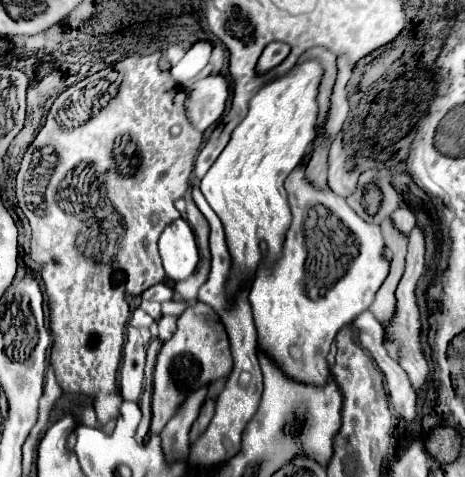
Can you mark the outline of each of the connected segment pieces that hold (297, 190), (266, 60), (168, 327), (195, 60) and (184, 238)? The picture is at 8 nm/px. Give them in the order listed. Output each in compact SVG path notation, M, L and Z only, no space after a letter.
M304 164L296 166L292 174L286 178L288 202L292 208L292 226L286 234L282 258L274 264L274 268L260 268L252 286L250 286L250 306L254 314L254 324L258 330L258 348L276 362L276 366L292 380L302 384L324 386L330 378L328 368L328 352L334 336L346 324L370 308L374 302L374 294L382 286L388 276L388 260L382 256L384 240L380 234L380 226L364 222L344 198L336 196L330 190L318 190L308 184L304 176Z
M272 42L272 44L268 44L268 46L264 48L258 64L256 64L256 72L264 74L264 72L272 70L274 66L278 66L278 64L288 56L288 52L290 52L290 48L288 48L288 44L284 44L284 42Z
M162 316L162 318L158 320L158 328L160 328L158 338L160 338L162 342L170 340L172 334L176 332L176 318L174 318L174 316Z
M200 40L196 44L192 44L192 48L184 54L184 58L170 70L172 78L178 84L184 84L184 82L192 80L194 76L198 76L202 72L202 68L208 64L210 52L212 52L212 44L210 42Z
M178 218L164 228L158 240L162 266L166 276L174 282L188 278L198 264L198 248L192 228L186 220Z

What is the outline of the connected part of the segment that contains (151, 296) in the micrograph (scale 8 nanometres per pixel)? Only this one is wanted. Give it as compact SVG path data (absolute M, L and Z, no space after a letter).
M156 284L156 286L152 286L152 288L148 288L144 294L142 294L142 298L146 298L146 300L156 300L156 302L166 302L166 300L172 300L174 298L174 290L170 288L170 286L166 286L166 284Z

